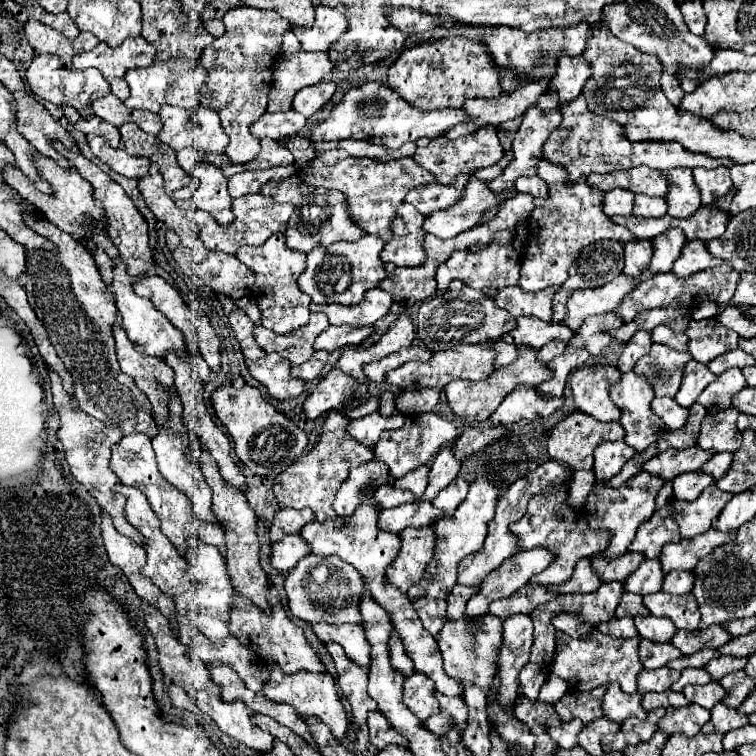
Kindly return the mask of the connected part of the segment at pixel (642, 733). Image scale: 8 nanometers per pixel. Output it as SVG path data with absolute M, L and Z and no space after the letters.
M659 707L659 709L651 711L645 721L627 719L627 721L621 725L621 731L625 731L625 733L629 733L629 731L631 731L631 733L637 733L637 735L641 737L641 741L647 741L647 739L651 739L653 733L657 731L657 723L659 723L659 719L661 719L663 715L665 715L665 709Z

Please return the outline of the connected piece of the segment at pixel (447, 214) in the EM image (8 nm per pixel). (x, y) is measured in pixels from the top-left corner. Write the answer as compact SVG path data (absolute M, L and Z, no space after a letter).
M469 177L463 199L455 207L449 207L447 211L437 211L435 215L425 217L423 229L439 239L451 239L475 227L475 223L481 221L481 215L485 211L497 209L499 205L513 199L515 195L517 195L517 189L491 191L487 181Z

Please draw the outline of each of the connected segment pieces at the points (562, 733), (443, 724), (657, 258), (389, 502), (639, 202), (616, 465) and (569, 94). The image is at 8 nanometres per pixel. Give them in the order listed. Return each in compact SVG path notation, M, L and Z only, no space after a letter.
M575 719L575 721L561 723L559 727L549 727L547 731L549 731L551 739L557 743L557 747L571 749L577 745L577 735L581 729L583 729L583 725L579 723L579 719Z
M435 715L435 717L431 717L431 719L427 719L427 729L429 731L433 731L437 737L439 735L443 735L443 731L447 731L447 727L451 727L451 721L449 719L443 719L443 715Z
M667 231L667 235L659 235L653 239L653 257L651 257L651 271L653 273L669 273L675 259L681 255L681 247L687 239L683 239L681 231Z
M387 483L387 485L383 485L383 487L377 489L375 499L377 499L377 505L379 505L381 509L385 509L385 507L399 507L399 505L403 505L403 503L409 503L409 501L415 499L415 495L411 495L411 493L407 493L407 491L393 489L393 487Z
M635 195L635 215L637 217L663 217L667 213L667 203L663 197Z
M623 441L599 445L595 449L595 465L593 465L595 483L609 481L613 475L617 475L621 471L625 461L631 459L633 455L635 455L635 449L631 449Z
M563 55L563 57L565 57L565 59L559 61L559 71L555 73L555 79L551 79L551 91L557 93L559 105L577 99L579 93L581 93L583 83L585 83L585 81L589 79L589 75L591 75L591 69L587 67L587 61L585 61L583 57L579 57L579 59L567 59L567 55Z

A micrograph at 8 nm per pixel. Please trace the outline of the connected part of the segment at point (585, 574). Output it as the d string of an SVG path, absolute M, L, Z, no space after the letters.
M581 559L575 569L573 569L573 575L569 581L557 585L557 587L551 587L555 593L591 593L595 591L595 587L599 587L599 579L595 579L595 573L591 571L591 561L589 559Z

